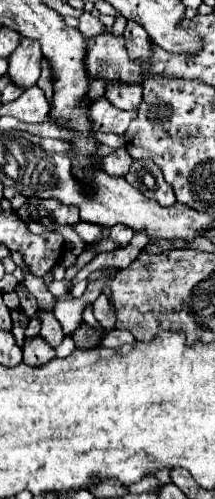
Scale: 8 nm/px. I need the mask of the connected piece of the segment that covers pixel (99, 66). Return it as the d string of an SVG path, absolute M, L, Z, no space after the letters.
M100 33L86 39L86 57L84 57L88 79L102 79L106 83L138 83L144 81L144 63L132 61L124 43L124 35Z

